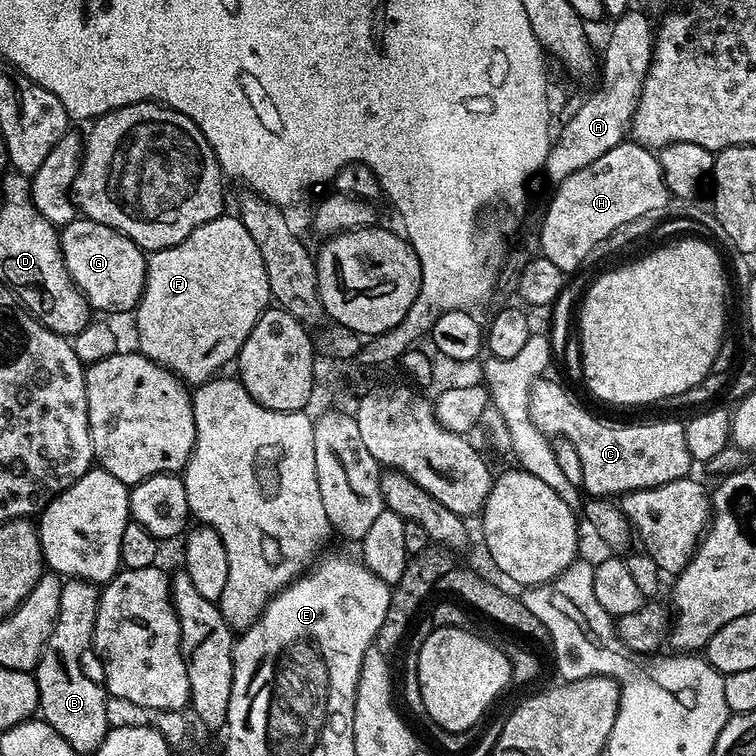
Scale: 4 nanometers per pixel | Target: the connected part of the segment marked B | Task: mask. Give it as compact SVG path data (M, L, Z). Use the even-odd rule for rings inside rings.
M68 578L63 581L62 598L58 598L58 618L34 669L40 699L39 715L54 726L54 730L58 730L58 734L62 734L78 754L95 754L110 727L110 697L99 679L88 677L83 664L84 655L92 648L100 594L101 589L89 580Z

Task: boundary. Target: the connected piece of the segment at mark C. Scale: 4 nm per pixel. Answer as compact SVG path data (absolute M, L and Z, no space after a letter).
M541 378L533 382L529 414L534 426L549 438L560 435L576 451L580 463L582 488L589 497L619 498L625 492L646 490L680 480L693 470L694 461L686 448L684 424L676 420L652 420L649 424L619 424L603 420L583 408L556 380Z

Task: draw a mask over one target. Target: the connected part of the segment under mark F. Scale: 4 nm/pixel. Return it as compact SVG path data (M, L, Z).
M220 215L214 218L213 221L198 226L184 241L178 242L178 246L170 246L151 253L147 257L148 265L146 266L144 289L140 295L140 301L134 309L134 317L136 316L136 340L140 343L138 345L140 355L150 358L158 366L170 370L178 379L183 380L189 386L205 384L206 381L213 379L221 370L227 369L224 367L227 364L229 367L236 357L239 356L242 346L246 342L246 338L250 338L250 330L254 330L258 318L262 318L264 311L273 303L270 282L266 278L266 262L262 262L262 254L258 250L257 244L254 243L254 238L250 238L250 230L246 230L246 226L240 221L239 215L231 215Z

